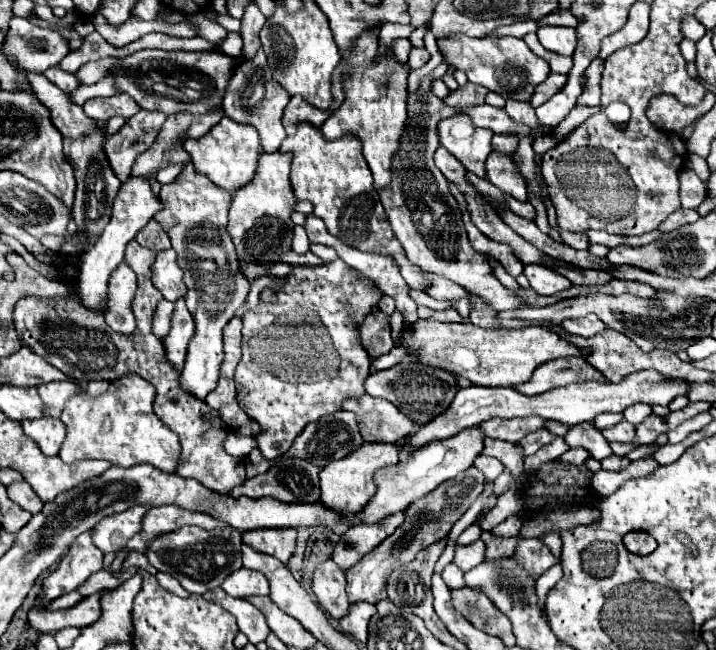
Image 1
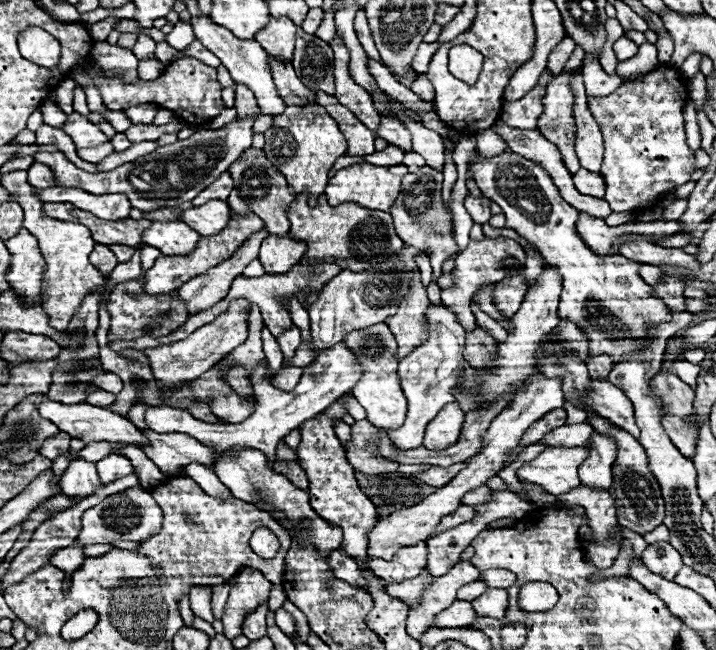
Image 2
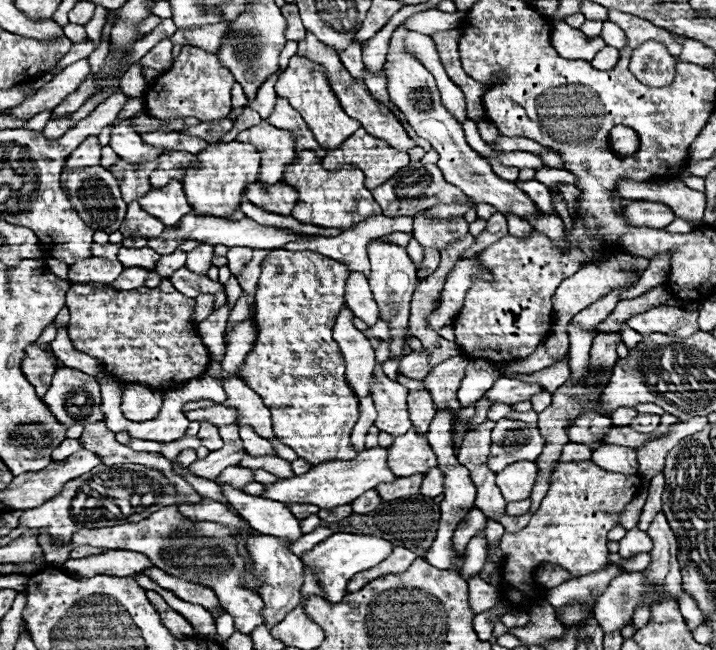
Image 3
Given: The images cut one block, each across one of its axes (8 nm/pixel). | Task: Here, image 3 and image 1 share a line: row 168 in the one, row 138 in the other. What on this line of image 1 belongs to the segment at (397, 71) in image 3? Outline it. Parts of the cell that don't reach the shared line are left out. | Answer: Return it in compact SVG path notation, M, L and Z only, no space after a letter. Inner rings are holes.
M456 114L440 122L440 144L476 176L484 176L484 162L492 152L492 136L492 130L472 126L468 116Z

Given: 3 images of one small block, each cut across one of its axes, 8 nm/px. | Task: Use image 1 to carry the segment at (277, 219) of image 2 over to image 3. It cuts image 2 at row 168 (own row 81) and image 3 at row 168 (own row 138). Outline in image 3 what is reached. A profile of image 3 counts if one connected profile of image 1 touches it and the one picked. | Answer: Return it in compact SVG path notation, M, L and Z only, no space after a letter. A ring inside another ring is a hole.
M266 120L250 130L244 130L238 140L254 144L260 152L260 182L266 184L280 182L284 166L290 164L296 154L296 136L290 130L274 128Z

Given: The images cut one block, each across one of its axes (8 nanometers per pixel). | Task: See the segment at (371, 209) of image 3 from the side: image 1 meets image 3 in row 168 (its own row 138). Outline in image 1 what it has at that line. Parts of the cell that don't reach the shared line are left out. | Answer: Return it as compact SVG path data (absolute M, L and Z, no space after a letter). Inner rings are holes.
M300 122L294 136L288 136L280 150L292 152L292 190L298 200L310 200L314 204L314 214L324 220L330 234L340 238L344 244L358 248L362 252L393 256L404 280L414 290L428 290L430 280L422 274L418 266L413 265L392 234L390 222L380 206L378 192L372 186L372 172L362 156L362 142L356 136L344 136L338 140L324 140L320 128Z

